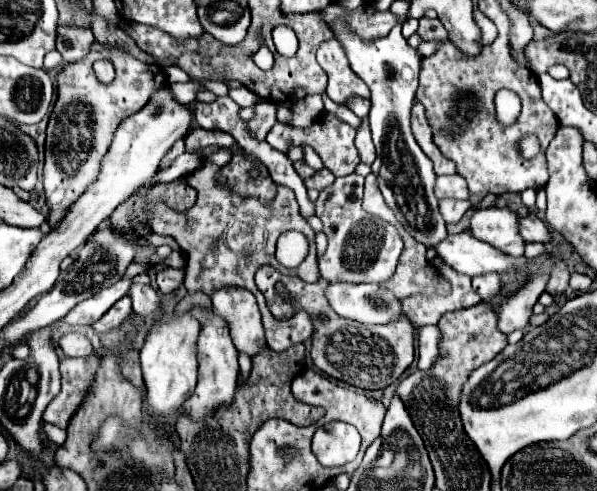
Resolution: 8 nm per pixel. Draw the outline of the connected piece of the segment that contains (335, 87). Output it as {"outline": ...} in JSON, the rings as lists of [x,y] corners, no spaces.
{"outline":[[[334,37],[319,46],[317,60],[329,76],[327,94],[331,96],[333,102],[345,106],[349,102],[349,98],[353,98],[353,96],[370,97],[367,84],[351,70],[341,42],[337,42]]]}

